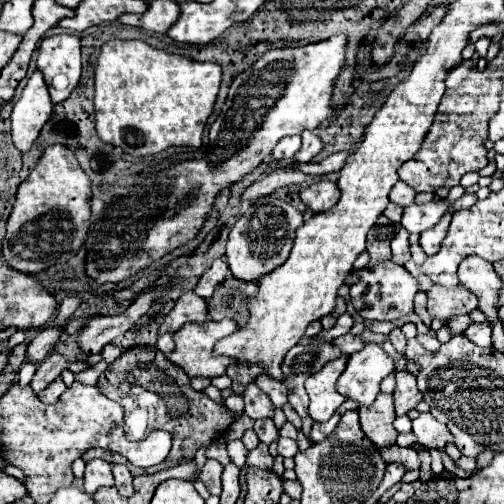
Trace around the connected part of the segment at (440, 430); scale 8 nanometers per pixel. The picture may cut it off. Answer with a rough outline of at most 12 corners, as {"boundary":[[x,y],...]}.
{"boundary":[[430,412],[412,420],[412,432],[424,448],[442,450],[452,442],[448,428]]}

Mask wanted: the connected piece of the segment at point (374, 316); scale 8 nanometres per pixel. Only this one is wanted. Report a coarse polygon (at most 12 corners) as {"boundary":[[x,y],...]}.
{"boundary":[[386,260],[352,272],[350,298],[366,320],[414,312],[418,282]]}

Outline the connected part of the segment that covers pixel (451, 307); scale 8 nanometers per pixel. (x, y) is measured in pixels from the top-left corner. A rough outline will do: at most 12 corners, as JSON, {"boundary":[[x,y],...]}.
{"boundary":[[464,284],[432,286],[428,314],[448,320],[472,312],[476,296]]}

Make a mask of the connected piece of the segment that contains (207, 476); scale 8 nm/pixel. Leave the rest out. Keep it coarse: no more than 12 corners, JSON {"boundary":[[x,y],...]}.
{"boundary":[[208,460],[200,472],[200,480],[210,494],[222,492],[222,464]]}

